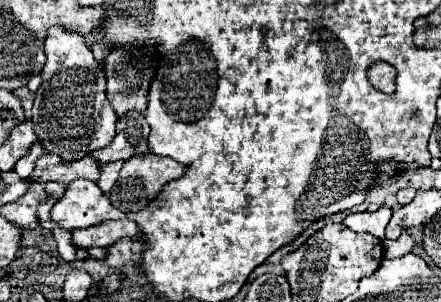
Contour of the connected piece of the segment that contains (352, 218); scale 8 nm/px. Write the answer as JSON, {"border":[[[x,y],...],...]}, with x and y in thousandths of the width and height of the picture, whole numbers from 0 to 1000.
{"border":[[[864,679],[850,705],[796,705],[778,725],[778,745],[787,745],[800,765],[832,765],[841,778],[855,778],[868,791],[873,778],[873,745],[887,725],[889,695],[878,679]]]}

